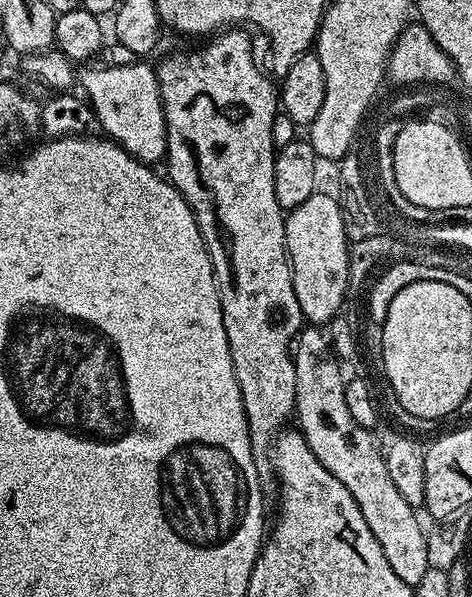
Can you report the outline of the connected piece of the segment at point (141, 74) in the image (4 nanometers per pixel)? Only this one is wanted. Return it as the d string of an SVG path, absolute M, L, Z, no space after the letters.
M133 60L133 65L112 65L109 69L92 69L83 74L83 92L96 114L97 123L105 138L121 145L130 156L145 163L163 162L168 152L166 115L162 107L160 84L155 68L147 60Z

